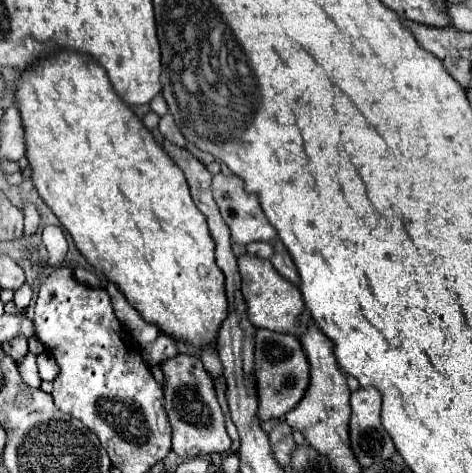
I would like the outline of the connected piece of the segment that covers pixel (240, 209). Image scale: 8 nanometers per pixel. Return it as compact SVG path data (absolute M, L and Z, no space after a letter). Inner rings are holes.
M222 173L214 175L212 177L212 193L214 193L214 201L222 213L222 219L230 227L232 239L238 245L248 245L254 241L274 241L278 237L276 229L268 223L264 211L260 209L260 201L258 201L256 193L246 193L244 181L240 181L236 175L222 175Z

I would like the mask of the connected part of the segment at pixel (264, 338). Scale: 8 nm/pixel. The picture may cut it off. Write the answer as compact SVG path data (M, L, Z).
M258 329L254 335L254 373L256 373L256 393L258 393L258 417L260 421L282 419L302 397L310 381L310 365L298 343L290 333L274 333L268 329Z

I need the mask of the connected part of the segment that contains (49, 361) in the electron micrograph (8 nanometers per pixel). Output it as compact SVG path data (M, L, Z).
M46 351L38 357L38 369L40 369L42 381L54 381L56 375L58 375L58 365L56 365L54 357Z

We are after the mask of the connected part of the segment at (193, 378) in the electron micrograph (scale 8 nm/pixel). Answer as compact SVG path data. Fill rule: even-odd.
M178 353L162 363L164 371L164 407L172 425L172 451L180 457L206 457L214 451L226 453L232 445L226 427L224 413L218 405L212 377L204 369L202 361L194 355Z

